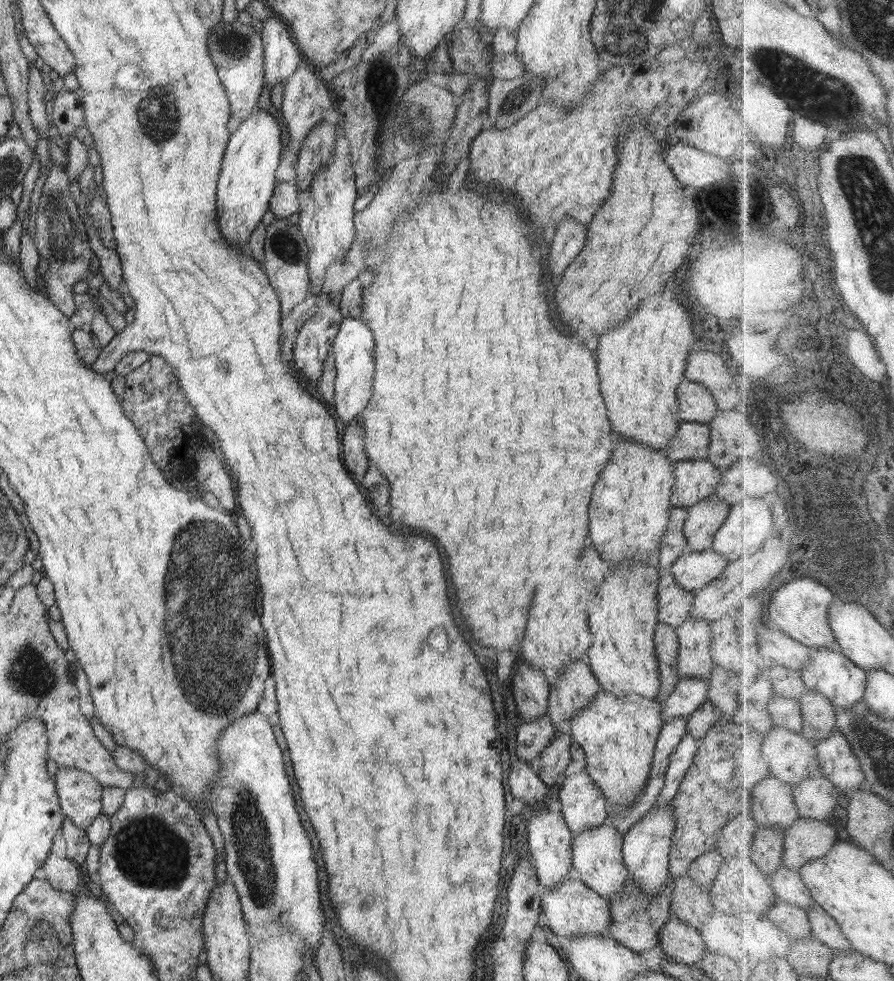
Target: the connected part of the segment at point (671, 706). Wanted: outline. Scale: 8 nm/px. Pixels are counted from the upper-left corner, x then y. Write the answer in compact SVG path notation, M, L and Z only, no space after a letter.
M682 678L668 699L661 702L662 722L690 716L707 700L710 682L706 678Z

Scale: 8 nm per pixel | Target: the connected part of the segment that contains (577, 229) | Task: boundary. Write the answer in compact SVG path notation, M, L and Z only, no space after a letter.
M566 219L558 223L552 245L550 245L549 269L552 278L561 275L568 265L584 248L586 226L576 219Z

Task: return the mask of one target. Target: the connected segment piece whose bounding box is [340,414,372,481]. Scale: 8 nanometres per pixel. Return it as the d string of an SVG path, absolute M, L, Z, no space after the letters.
M360 414L354 417L350 425L344 429L340 458L353 478L358 481L372 464L364 449L364 437L364 426L362 426L362 415Z

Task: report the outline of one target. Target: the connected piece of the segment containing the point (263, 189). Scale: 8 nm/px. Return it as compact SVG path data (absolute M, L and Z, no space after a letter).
M258 108L231 134L227 143L217 181L216 219L227 242L241 250L245 249L248 238L270 206L277 185L275 172L279 167L281 150L282 126L272 114Z

